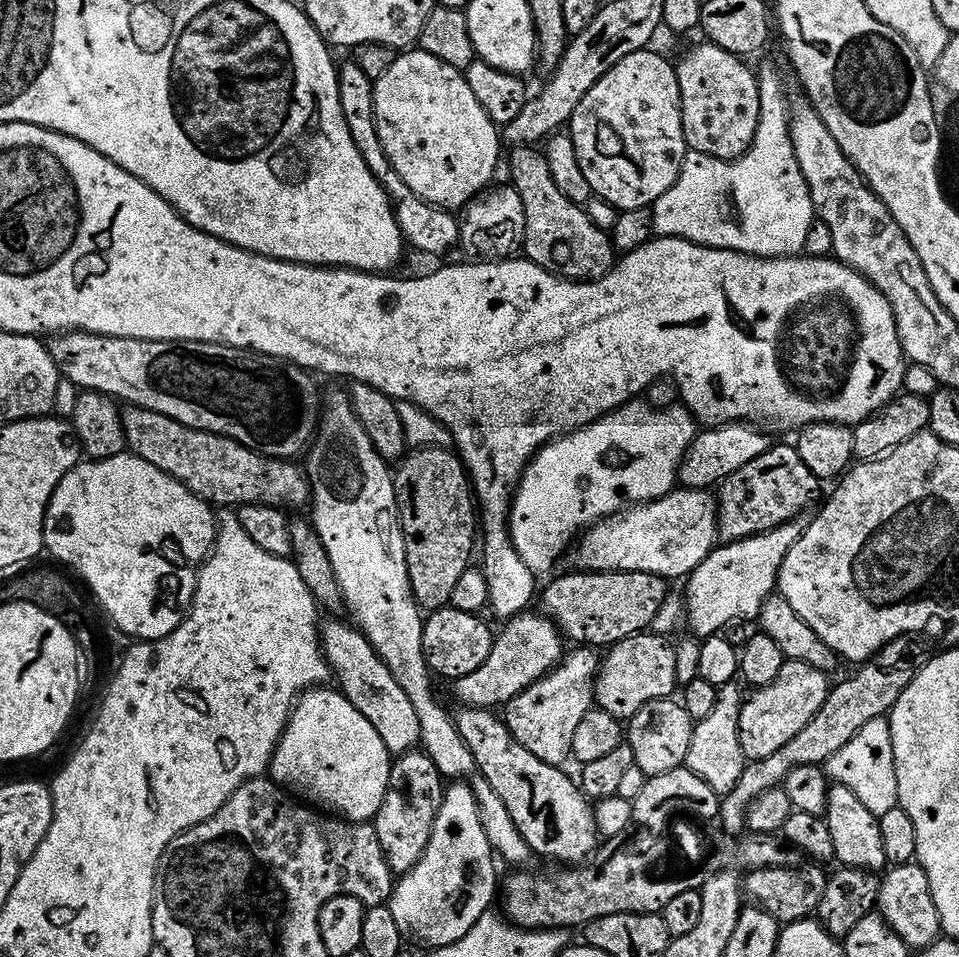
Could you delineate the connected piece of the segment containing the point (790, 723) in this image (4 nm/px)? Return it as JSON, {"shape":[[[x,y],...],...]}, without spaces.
{"shape":[[[785,659],[779,678],[768,687],[753,691],[753,696],[743,701],[740,734],[749,761],[768,759],[768,756],[786,746],[802,730],[806,730],[806,726],[810,726],[829,698],[828,675],[825,669],[815,668],[804,660]]]}

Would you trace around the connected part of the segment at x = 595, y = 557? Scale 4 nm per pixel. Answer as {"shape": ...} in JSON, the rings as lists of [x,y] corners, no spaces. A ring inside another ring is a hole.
{"shape":[[[674,490],[668,496],[664,496],[661,500],[654,500],[651,504],[642,504],[639,506],[629,507],[627,510],[615,515],[609,516],[603,522],[597,522],[587,529],[579,537],[580,549],[577,550],[576,556],[580,559],[579,567],[586,572],[652,572],[655,576],[662,576],[669,581],[675,582],[676,579],[687,578],[692,575],[692,571],[705,560],[708,555],[717,547],[718,538],[712,535],[713,530],[717,527],[717,497],[708,490]]]}

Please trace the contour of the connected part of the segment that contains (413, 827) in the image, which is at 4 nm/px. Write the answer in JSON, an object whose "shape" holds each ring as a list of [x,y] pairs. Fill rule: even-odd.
{"shape":[[[409,750],[393,763],[388,792],[374,821],[384,856],[396,874],[408,872],[422,858],[446,791],[446,780],[440,775],[439,763],[429,753],[428,757],[420,751]]]}

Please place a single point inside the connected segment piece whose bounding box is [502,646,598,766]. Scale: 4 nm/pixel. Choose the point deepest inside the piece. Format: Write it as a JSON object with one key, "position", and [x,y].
{"position":[544,719]}

